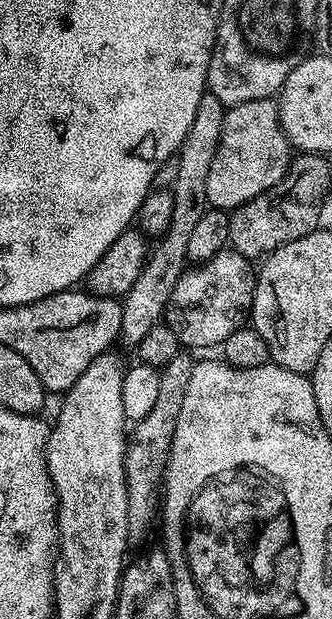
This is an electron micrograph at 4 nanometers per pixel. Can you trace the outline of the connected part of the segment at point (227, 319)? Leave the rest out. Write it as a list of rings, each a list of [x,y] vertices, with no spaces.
[[[227,248],[211,262],[187,269],[183,273],[172,292],[164,315],[165,325],[173,328],[183,347],[193,348],[195,351],[202,350],[205,346],[221,347],[222,341],[232,336],[232,332],[247,325],[254,303],[255,275],[252,270],[250,274],[250,266],[251,259]]]

